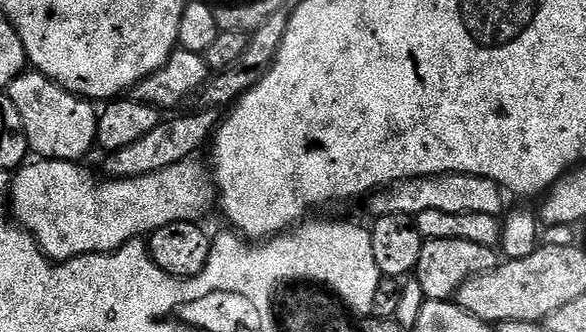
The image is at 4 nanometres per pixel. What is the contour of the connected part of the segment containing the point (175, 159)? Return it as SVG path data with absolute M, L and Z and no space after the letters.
M206 108L196 115L186 115L168 121L163 120L150 133L144 135L136 143L126 146L118 151L111 152L104 163L105 176L109 178L136 178L140 175L154 174L158 170L178 165L184 160L193 158L193 154L200 150L213 138L221 124L222 115L219 110Z

